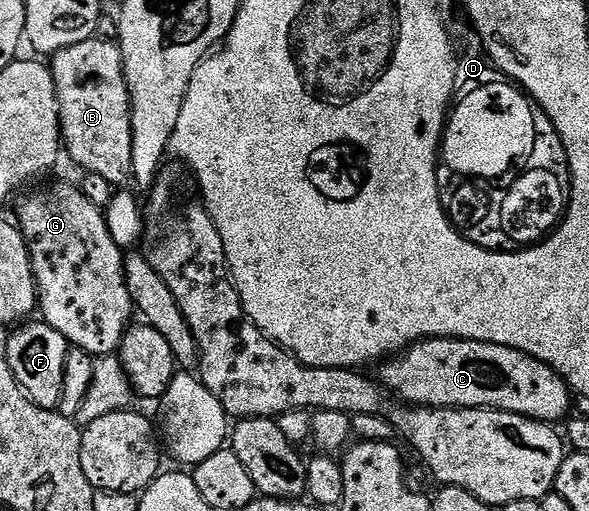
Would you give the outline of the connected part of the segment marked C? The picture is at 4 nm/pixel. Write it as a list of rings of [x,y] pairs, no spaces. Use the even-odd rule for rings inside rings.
[[[427,338],[424,342],[413,343],[405,352],[383,361],[380,369],[382,369],[380,375],[382,385],[390,391],[391,395],[412,406],[503,410],[509,414],[519,414],[547,424],[558,424],[558,421],[561,423],[572,410],[570,385],[548,364],[520,352],[514,346],[465,342],[459,338]]]

